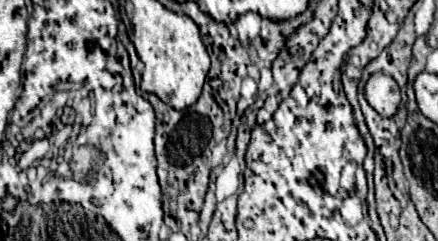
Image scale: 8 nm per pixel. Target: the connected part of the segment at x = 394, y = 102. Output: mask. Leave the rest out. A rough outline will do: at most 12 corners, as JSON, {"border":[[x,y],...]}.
{"border":[[374,74],[366,100],[380,116],[392,118],[400,106],[394,78]]}

